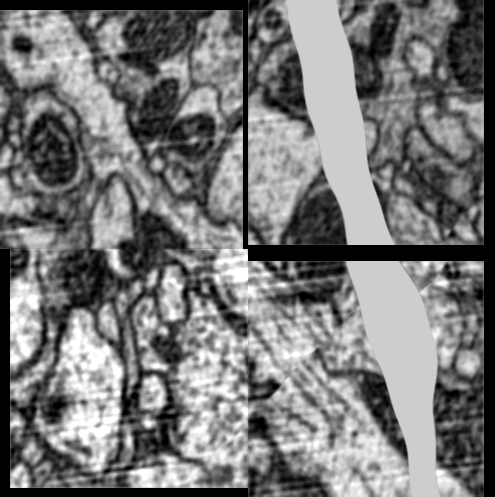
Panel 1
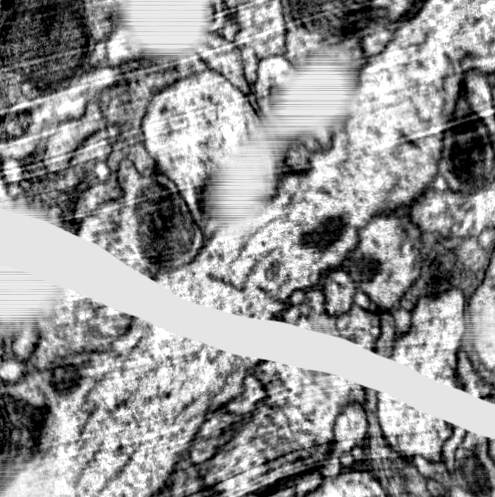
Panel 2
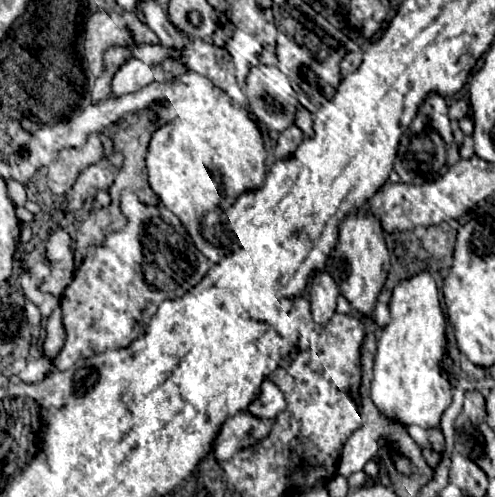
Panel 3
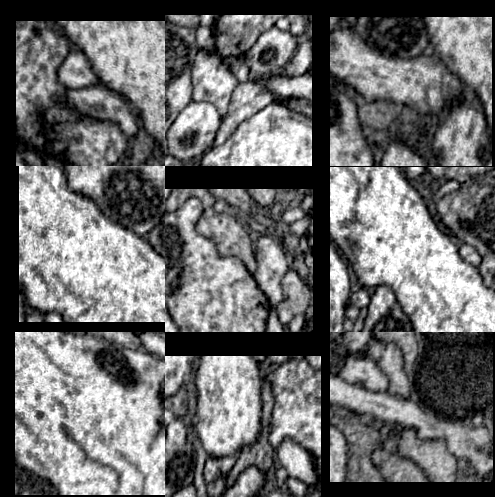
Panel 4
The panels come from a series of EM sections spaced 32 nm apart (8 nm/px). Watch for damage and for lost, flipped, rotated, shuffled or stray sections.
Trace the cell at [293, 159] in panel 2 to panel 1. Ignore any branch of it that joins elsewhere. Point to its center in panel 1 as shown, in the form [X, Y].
[179, 183]

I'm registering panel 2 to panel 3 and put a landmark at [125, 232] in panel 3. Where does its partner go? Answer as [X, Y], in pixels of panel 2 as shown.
[122, 202]

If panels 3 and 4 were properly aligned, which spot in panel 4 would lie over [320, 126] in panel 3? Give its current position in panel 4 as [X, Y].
[492, 311]

